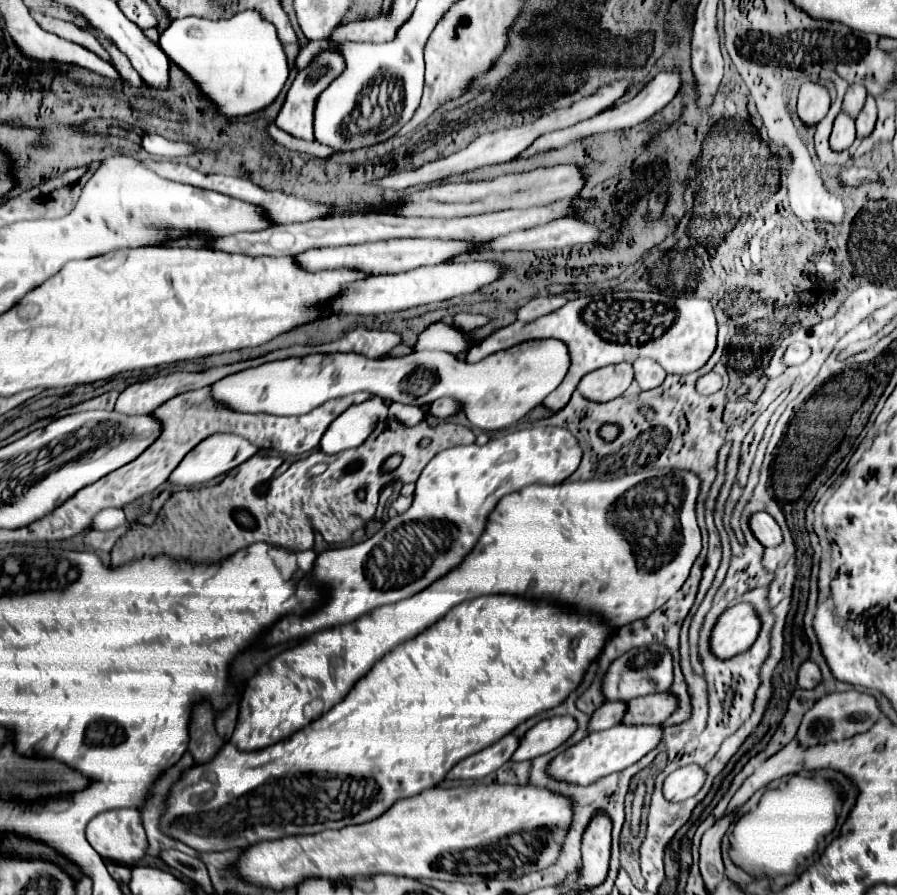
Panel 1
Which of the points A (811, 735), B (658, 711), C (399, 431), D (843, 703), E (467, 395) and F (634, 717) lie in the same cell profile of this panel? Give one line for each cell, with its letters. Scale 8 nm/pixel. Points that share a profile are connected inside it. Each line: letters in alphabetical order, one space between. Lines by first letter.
A D
B F
C
E

